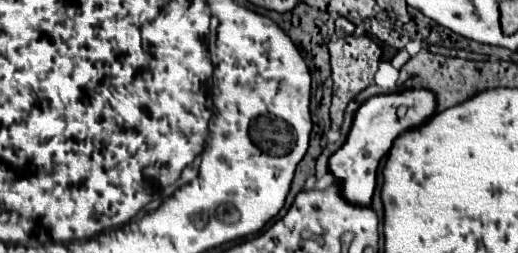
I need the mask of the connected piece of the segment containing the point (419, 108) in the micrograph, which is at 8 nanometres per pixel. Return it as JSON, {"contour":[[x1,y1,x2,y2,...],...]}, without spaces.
{"contour":[[411,88,395,94,379,94,365,100,353,118,353,126,345,144,329,158,329,170,341,184,341,194,353,204,371,204,381,158,391,150,397,136,417,126,423,126,429,118,435,116,435,110,437,98,431,94,431,90,425,88]]}

